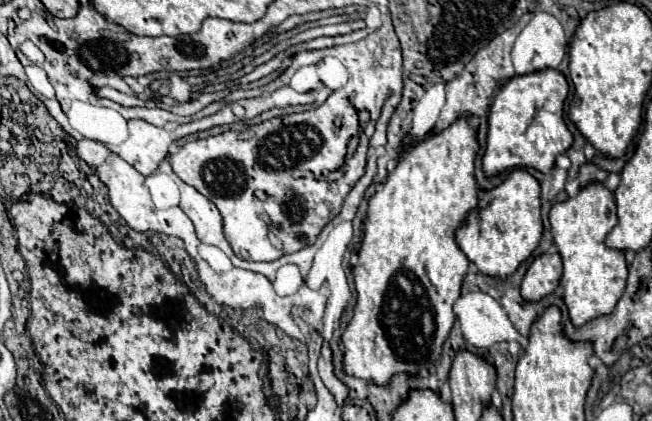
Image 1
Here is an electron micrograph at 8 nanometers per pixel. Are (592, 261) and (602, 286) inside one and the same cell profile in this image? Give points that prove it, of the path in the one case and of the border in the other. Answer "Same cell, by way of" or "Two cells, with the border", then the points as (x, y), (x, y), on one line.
Same cell, by way of (597, 273)

